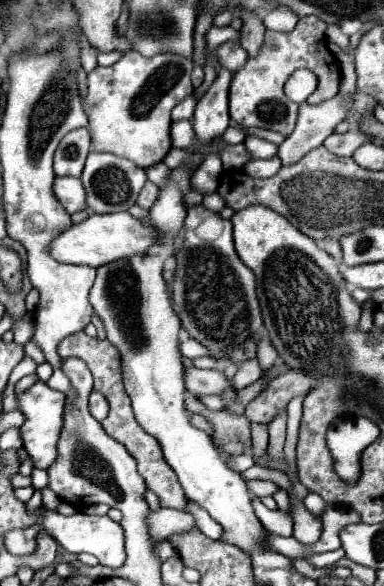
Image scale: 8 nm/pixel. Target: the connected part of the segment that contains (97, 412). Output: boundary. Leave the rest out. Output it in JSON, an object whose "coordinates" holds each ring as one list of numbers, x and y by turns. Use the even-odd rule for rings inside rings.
{"coordinates":[[94,390,90,394,90,414,98,422,102,422,108,416,108,402,106,402,106,398,102,398,102,394,100,392,94,392]]}

